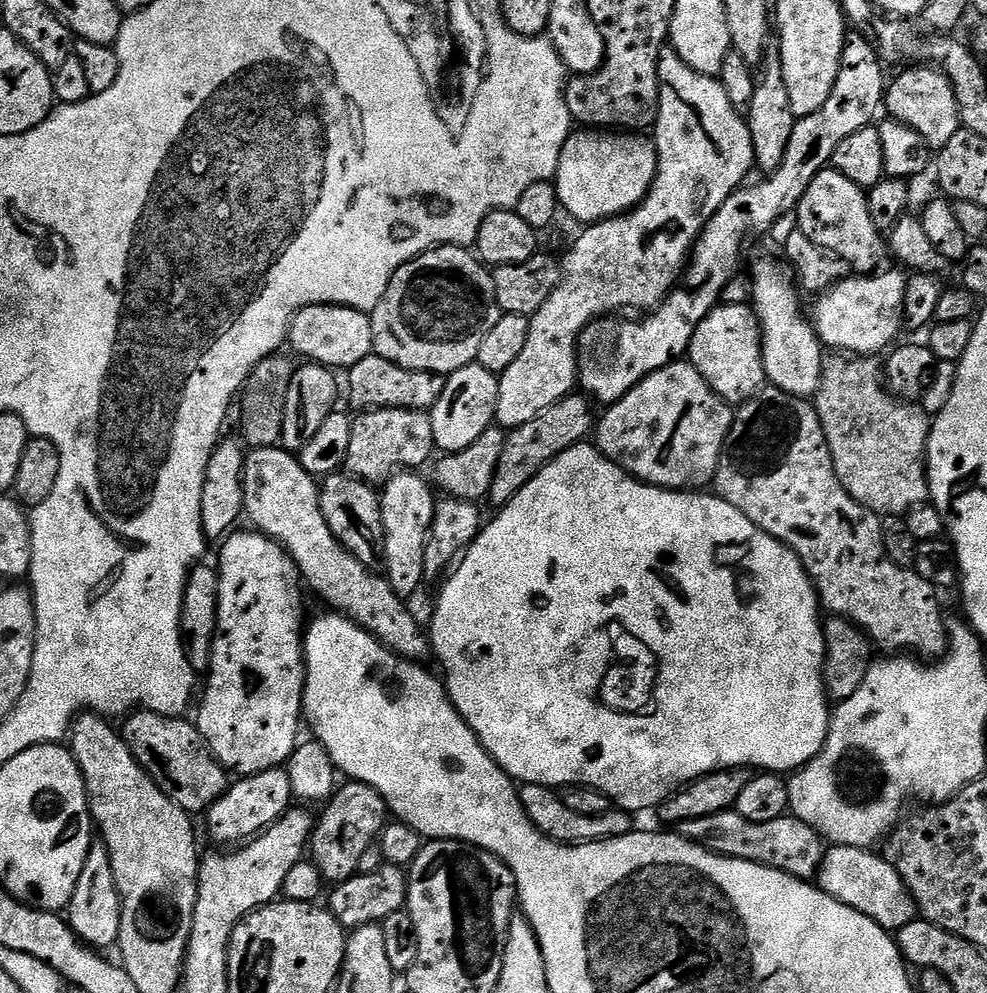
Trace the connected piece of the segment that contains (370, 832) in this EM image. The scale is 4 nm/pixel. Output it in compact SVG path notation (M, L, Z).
M344 782L332 799L323 805L324 813L315 821L310 841L310 859L329 885L357 875L358 862L372 844L377 843L380 831L389 823L388 804L369 784Z

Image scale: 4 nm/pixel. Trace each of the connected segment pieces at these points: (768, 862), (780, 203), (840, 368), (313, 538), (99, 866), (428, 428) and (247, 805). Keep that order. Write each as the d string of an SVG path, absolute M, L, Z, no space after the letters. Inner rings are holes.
M729 810L710 814L710 818L694 818L690 822L682 822L678 825L678 832L720 856L749 860L806 881L811 881L819 873L826 851L820 833L791 814L774 818L774 822L750 822L742 818L742 814Z
M860 34L854 36L853 40L851 37L844 45L834 90L830 90L830 98L826 98L822 110L814 110L814 114L797 119L781 165L767 173L761 184L756 184L753 188L741 186L734 194L730 194L730 198L726 198L726 202L722 202L714 218L706 222L706 226L696 239L696 245L686 261L678 286L668 293L668 297L658 307L651 309L650 314L645 315L648 316L645 320L601 318L593 320L581 332L580 339L576 341L576 378L579 391L583 395L596 402L601 400L601 405L604 406L617 404L627 392L634 386L638 386L638 382L642 382L642 378L654 374L654 370L662 370L662 366L679 361L687 353L690 342L694 338L694 330L698 330L702 321L720 304L720 295L726 282L730 282L730 278L734 278L734 274L741 271L740 255L744 252L744 239L747 238L748 231L768 232L775 226L779 216L784 216L787 212L788 215L795 213L802 194L806 194L806 186L810 186L810 182L814 182L814 178L829 165L834 150L838 148L838 143L858 130L869 127L875 121L876 111L878 113L881 111L884 102L886 91L884 69L886 68L873 41L865 39Z
M829 355L824 361L820 388L815 394L814 403L822 422L822 430L826 434L838 482L842 482L842 486L856 501L881 518L904 516L919 504L929 503L926 453L932 420L923 407L897 400L890 395L881 361L875 355Z
M283 446L274 448L254 448L244 457L244 516L253 529L259 530L265 536L284 546L285 552L300 569L305 585L312 587L316 596L321 596L329 604L333 613L352 620L359 628L367 630L379 644L385 644L391 652L403 660L424 662L430 656L430 636L420 629L418 621L412 617L405 601L389 586L387 579L379 571L362 566L354 554L350 554L334 538L330 526L326 526L326 518L322 518L320 505L320 484L317 477L302 470L299 459Z
M99 838L93 839L86 854L86 866L82 866L82 878L78 878L78 886L74 886L72 900L66 909L66 919L87 945L97 950L108 950L104 948L116 944L118 930L122 926L122 906L118 886L114 882L114 870L110 866L108 848Z
M373 408L361 411L352 421L344 468L347 475L376 486L393 472L423 469L423 464L428 459L431 461L432 452L436 451L434 426L428 412L413 408Z
M283 767L271 768L253 776L241 776L235 782L229 783L227 790L208 807L208 836L216 846L243 845L269 828L293 804L290 778Z

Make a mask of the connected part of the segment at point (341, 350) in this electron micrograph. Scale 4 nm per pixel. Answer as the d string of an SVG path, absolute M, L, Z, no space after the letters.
M315 304L296 312L296 317L288 328L287 343L305 361L323 364L333 370L353 368L362 358L373 355L372 317L357 308L347 308L344 304Z

